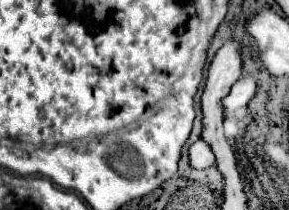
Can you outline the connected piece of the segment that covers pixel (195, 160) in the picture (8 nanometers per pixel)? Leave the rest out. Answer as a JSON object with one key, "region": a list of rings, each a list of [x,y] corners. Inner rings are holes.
{"region":[[[203,140],[189,146],[189,164],[191,168],[209,168],[213,164],[213,152]]]}

